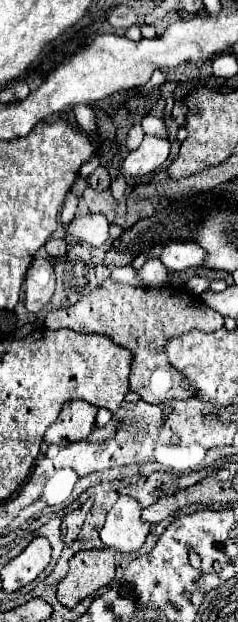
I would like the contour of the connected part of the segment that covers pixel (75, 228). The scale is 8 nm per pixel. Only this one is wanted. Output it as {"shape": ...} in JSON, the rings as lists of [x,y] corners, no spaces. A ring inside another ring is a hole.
{"shape":[[[102,213],[74,217],[74,221],[66,225],[66,235],[78,241],[86,241],[94,247],[100,247],[108,239],[108,221]]]}

